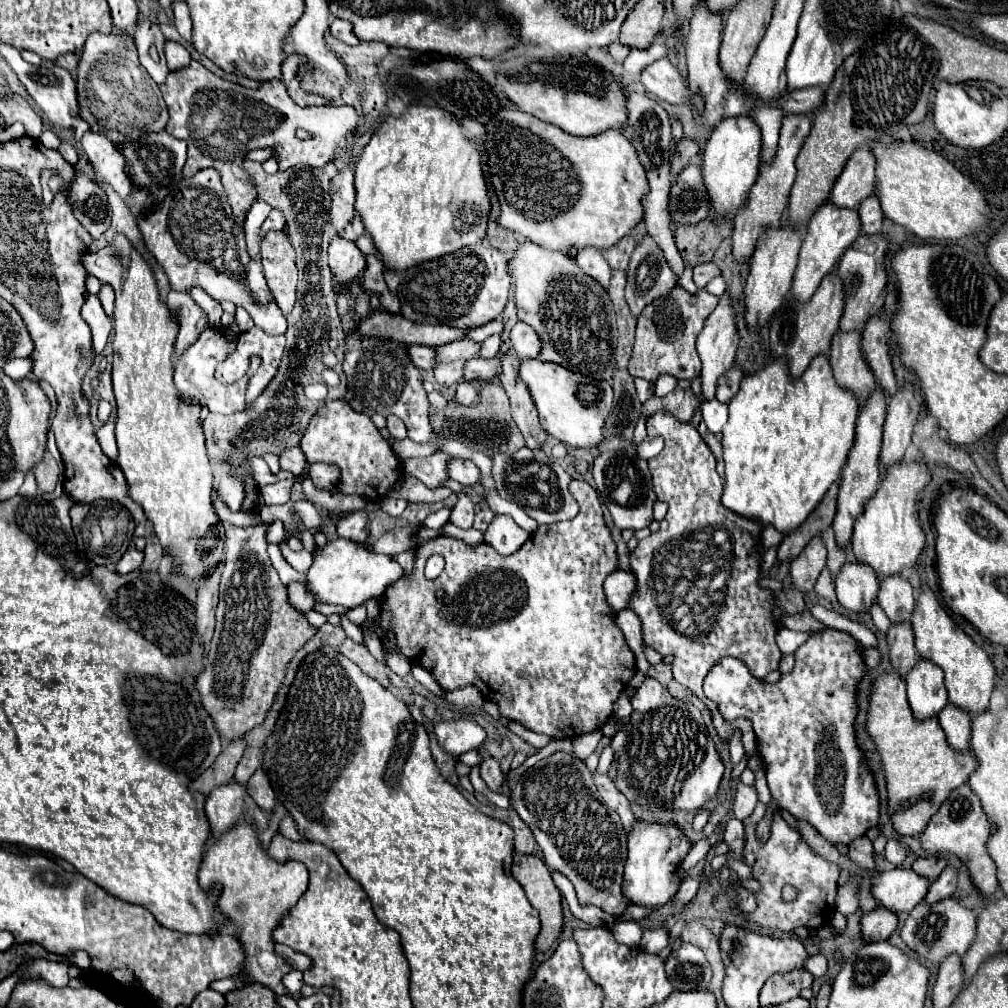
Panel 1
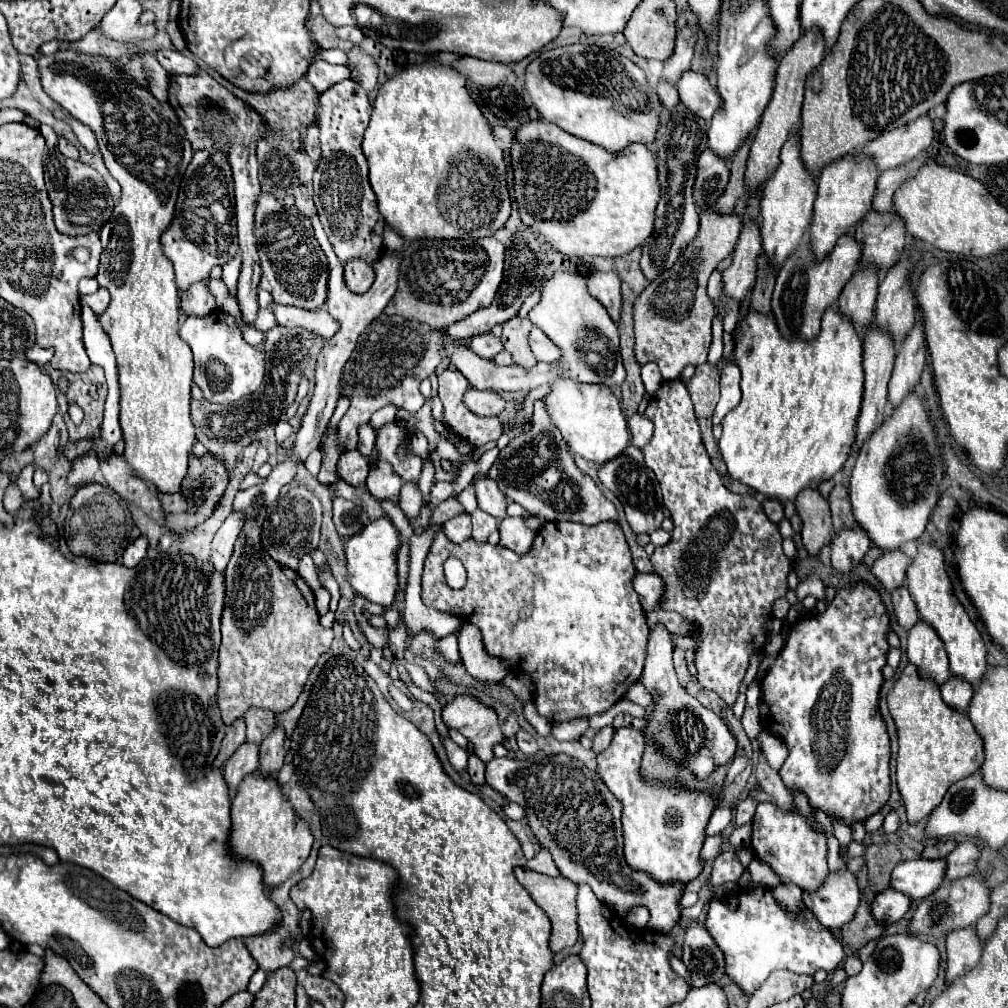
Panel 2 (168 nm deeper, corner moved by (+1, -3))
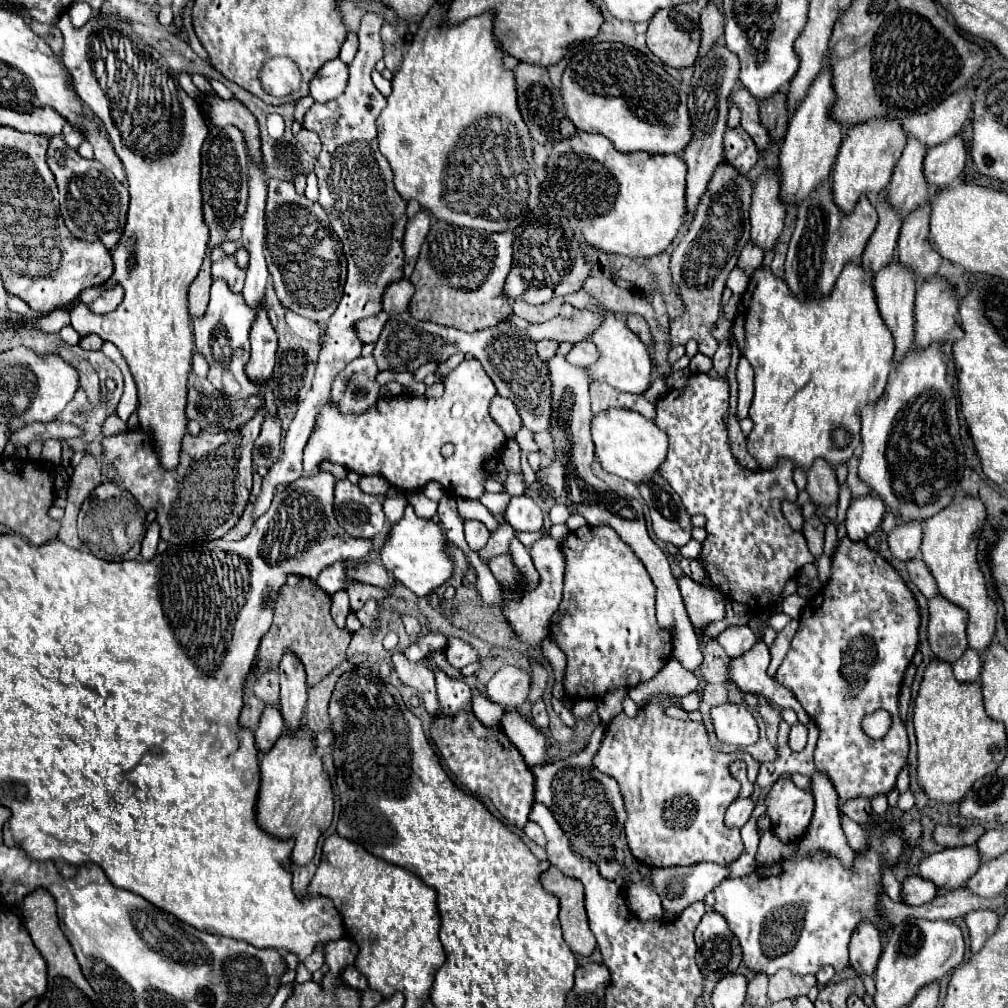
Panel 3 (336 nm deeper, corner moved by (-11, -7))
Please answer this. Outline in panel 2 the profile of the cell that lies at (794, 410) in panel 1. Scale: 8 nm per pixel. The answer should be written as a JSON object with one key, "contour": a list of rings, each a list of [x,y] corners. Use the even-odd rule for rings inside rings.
{"contour":[[[828,308],[822,316],[822,328],[816,340],[786,340],[780,336],[772,316],[748,312],[742,326],[744,336],[736,344],[734,360],[742,372],[740,404],[726,414],[724,434],[718,442],[728,474],[760,492],[768,500],[778,500],[782,506],[796,502],[796,496],[806,488],[818,488],[820,482],[830,480],[844,468],[854,440],[854,424],[860,412],[860,398],[864,390],[862,344],[852,328],[852,322],[842,318],[836,308]]]}

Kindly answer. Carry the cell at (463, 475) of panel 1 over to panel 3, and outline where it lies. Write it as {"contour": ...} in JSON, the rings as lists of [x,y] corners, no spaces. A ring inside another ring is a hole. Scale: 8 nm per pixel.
{"contour":[[[514,496],[504,510],[504,520],[516,532],[536,532],[542,528],[542,510],[530,496]]]}

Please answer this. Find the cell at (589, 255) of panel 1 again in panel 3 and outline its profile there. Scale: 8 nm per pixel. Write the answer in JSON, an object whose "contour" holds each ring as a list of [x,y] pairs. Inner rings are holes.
{"contour":[[[628,314],[628,320],[626,320],[626,326],[648,346],[648,344],[652,344],[654,342],[654,338],[652,338],[652,332],[650,332],[650,328],[648,328],[648,324],[646,324],[646,320],[642,318],[642,316],[636,316],[636,314]]]}

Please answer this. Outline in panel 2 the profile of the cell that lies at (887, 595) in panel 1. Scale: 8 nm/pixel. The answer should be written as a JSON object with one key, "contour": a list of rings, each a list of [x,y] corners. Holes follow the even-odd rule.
{"contour":[[[902,550],[884,552],[884,556],[880,556],[874,562],[872,574],[878,578],[880,586],[886,592],[894,592],[894,590],[898,590],[906,582],[908,566],[910,566],[910,558],[906,558]]]}

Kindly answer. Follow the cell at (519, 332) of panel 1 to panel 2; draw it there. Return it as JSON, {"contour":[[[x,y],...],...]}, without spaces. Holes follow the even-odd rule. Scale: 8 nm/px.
{"contour":[[[532,326],[528,334],[528,344],[532,354],[536,356],[538,362],[556,362],[560,356],[560,350],[550,342],[550,338],[536,326]]]}

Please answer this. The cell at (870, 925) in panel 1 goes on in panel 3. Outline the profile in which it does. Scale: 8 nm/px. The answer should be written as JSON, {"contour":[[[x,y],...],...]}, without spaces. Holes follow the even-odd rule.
{"contour":[[[912,874],[902,882],[902,892],[904,892],[902,894],[904,902],[908,902],[908,906],[922,906],[922,904],[934,900],[936,886],[934,886],[934,882],[928,882],[926,878]]]}

